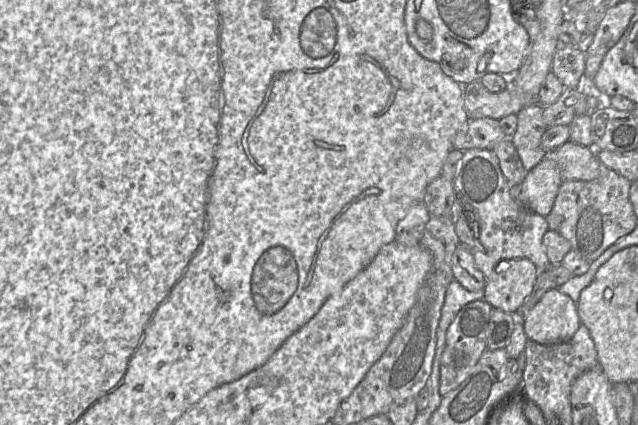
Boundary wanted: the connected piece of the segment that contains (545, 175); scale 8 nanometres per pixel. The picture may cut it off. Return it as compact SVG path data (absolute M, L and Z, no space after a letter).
M547 154L521 183L522 205L546 217L552 210L563 180L557 163Z

